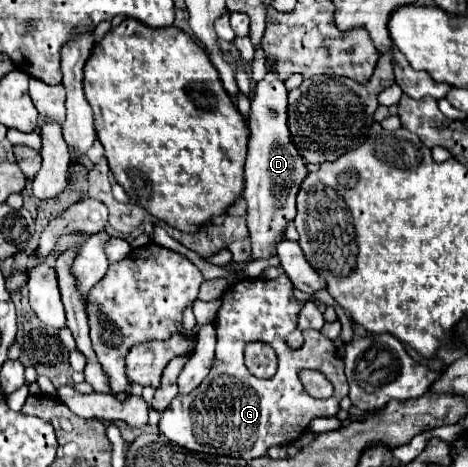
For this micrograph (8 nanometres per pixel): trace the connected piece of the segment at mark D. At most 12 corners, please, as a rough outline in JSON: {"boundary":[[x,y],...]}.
{"boundary":[[276,73],[250,99],[252,257],[276,255],[308,175]]}

